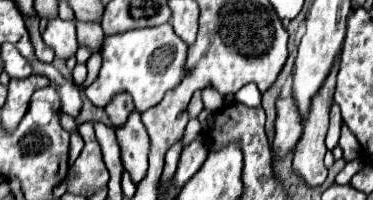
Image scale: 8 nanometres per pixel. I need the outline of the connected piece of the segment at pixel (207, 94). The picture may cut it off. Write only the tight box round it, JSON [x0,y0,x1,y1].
[203,88,223,110]

